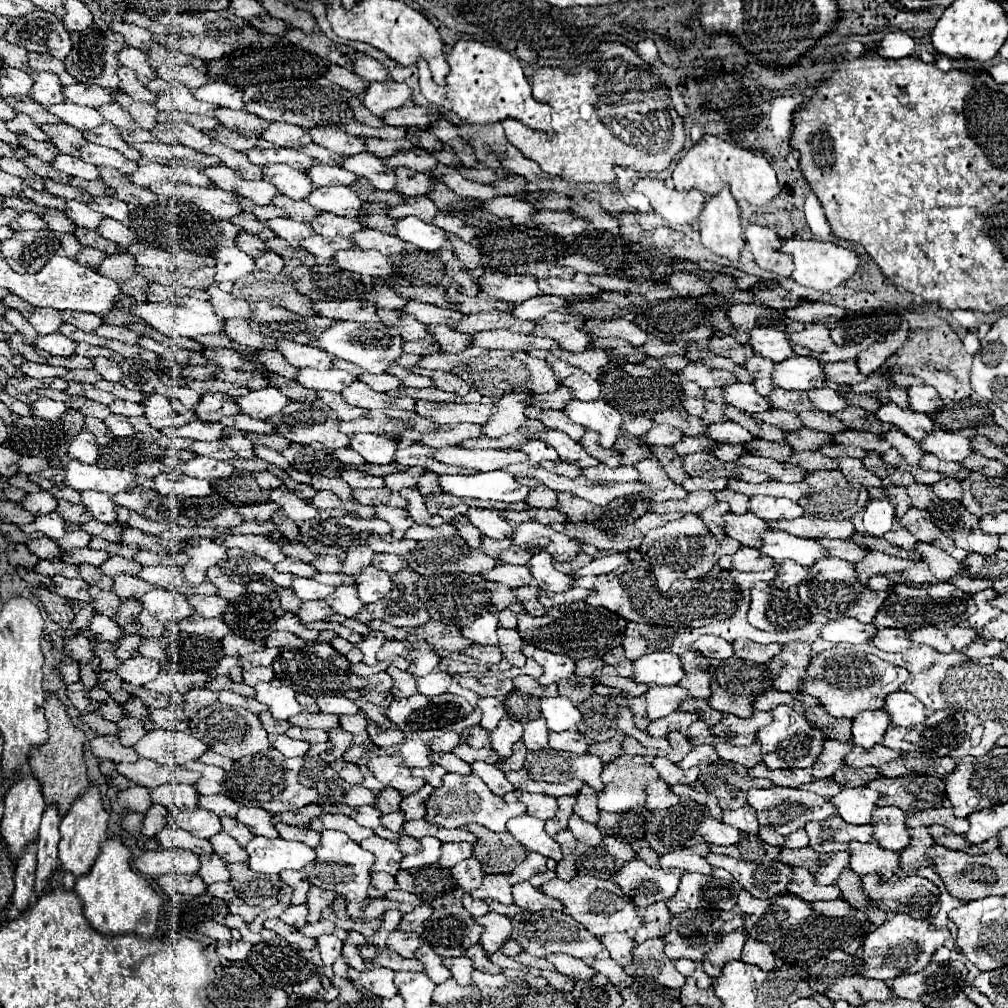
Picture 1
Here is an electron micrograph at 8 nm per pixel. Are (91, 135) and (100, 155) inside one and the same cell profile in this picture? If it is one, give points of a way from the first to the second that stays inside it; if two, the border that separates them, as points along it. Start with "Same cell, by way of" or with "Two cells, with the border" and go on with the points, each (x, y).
Two cells, with the border (87, 143), (99, 144), (102, 146), (113, 148), (114, 150), (122, 151), (122, 154), (124, 154), (126, 158), (132, 160)

